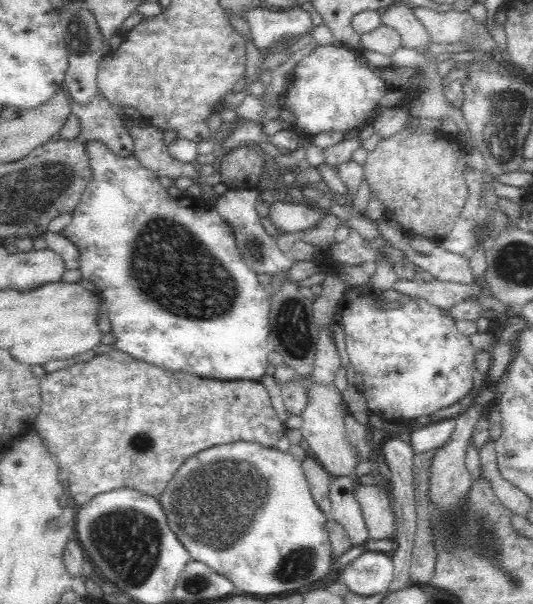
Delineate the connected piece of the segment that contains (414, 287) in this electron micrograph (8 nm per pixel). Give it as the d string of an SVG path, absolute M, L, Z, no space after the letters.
M418 276L412 280L397 279L394 283L394 289L400 294L404 293L413 298L425 298L429 304L449 310L465 297L477 299L481 295L481 287L475 282L459 284L435 279L426 281Z

